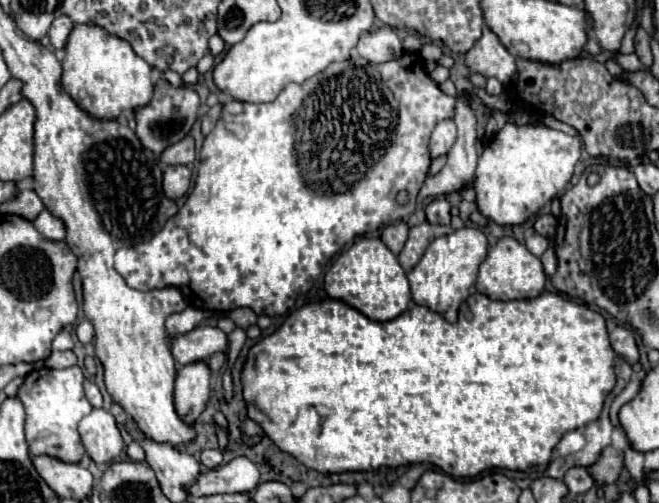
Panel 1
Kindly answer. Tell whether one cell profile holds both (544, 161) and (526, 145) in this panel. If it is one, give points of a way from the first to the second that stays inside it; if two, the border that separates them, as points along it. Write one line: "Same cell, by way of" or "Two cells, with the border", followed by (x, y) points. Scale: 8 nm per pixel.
Same cell, by way of (537, 150)

